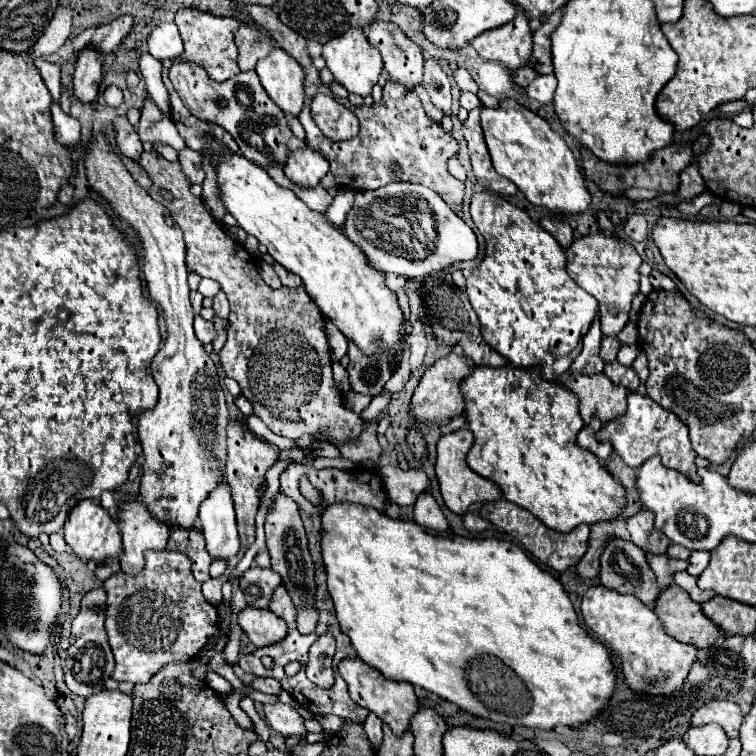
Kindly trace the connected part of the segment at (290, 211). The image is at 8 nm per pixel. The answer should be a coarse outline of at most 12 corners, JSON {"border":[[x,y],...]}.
{"border":[[228,150],[220,198],[364,356],[404,350],[366,254]]}

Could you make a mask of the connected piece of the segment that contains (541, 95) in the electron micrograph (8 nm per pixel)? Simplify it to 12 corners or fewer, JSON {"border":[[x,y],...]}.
{"border":[[536,76],[526,88],[528,96],[550,104],[556,78]]}

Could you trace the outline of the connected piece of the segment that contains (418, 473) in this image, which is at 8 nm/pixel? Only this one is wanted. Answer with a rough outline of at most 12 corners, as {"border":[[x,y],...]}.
{"border":[[382,466],[388,498],[414,506],[428,488],[424,470]]}

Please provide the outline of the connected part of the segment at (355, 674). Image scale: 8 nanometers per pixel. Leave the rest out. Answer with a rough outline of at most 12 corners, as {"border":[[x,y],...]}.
{"border":[[360,658],[338,664],[350,698],[398,736],[418,710],[410,682]]}

